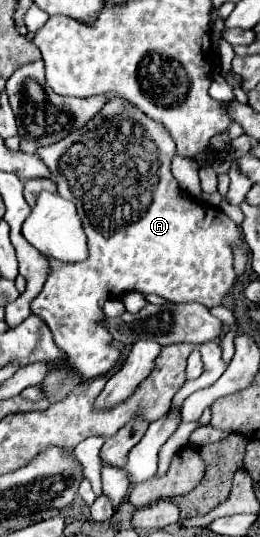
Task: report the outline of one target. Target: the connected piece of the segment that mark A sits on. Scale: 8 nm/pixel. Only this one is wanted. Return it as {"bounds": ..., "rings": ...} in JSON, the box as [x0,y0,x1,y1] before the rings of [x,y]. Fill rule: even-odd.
{"bounds":[32,97,242,381],"rings":[[[112,97],[110,103],[106,103],[106,107],[102,109],[102,115],[96,115],[86,127],[82,127],[82,131],[70,133],[70,137],[58,141],[54,145],[38,147],[38,151],[36,151],[36,155],[44,161],[44,165],[50,169],[50,173],[54,173],[54,179],[58,181],[58,193],[64,199],[70,199],[78,207],[78,217],[82,221],[84,233],[88,237],[88,259],[78,261],[78,263],[64,263],[64,261],[58,261],[58,259],[48,257],[50,273],[48,273],[48,279],[46,279],[40,295],[32,301],[32,313],[38,315],[50,327],[56,347],[62,351],[62,361],[60,363],[66,365],[66,367],[70,367],[72,371],[76,371],[84,381],[108,373],[116,365],[116,361],[120,357],[120,351],[116,347],[112,347],[112,333],[104,327],[102,305],[104,305],[106,299],[120,297],[120,295],[124,295],[128,291],[144,291],[144,293],[156,293],[156,295],[164,297],[166,301],[176,301],[176,303],[180,303],[180,301],[198,301],[198,303],[204,303],[206,307],[216,307],[216,305],[222,305],[224,295],[232,289],[232,285],[236,281],[236,271],[234,271],[234,265],[232,265],[234,263],[234,257],[232,257],[232,249],[230,247],[232,245],[242,245],[238,225],[222,209],[210,207],[204,201],[198,203],[186,191],[182,193],[182,189],[178,187],[178,181],[170,173],[170,161],[172,161],[174,153],[176,153],[176,145],[170,139],[170,133],[168,131],[164,133],[164,131],[166,129],[162,125],[158,125],[152,119],[148,119],[146,115],[142,115],[142,111],[138,111],[132,103],[126,103],[124,99]]]}

